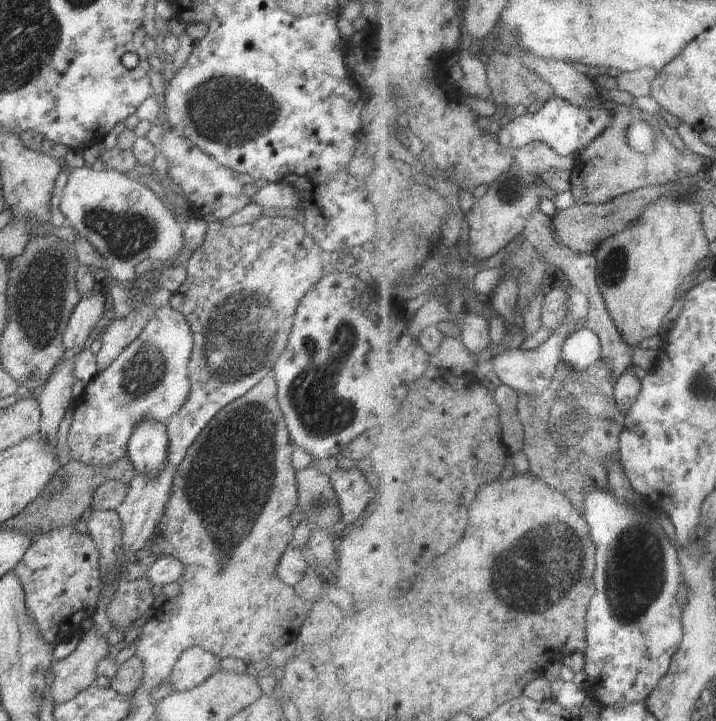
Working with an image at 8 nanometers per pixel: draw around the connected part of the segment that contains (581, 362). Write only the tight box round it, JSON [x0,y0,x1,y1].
[564,325,603,372]

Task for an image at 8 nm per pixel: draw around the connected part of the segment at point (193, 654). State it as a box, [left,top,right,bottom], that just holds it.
[165,648,220,691]

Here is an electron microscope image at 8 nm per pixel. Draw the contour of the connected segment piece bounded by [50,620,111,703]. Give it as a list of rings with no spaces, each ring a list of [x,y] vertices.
[[[92,621],[92,627],[85,630],[84,635],[78,642],[76,649],[67,657],[51,662],[51,672],[54,673],[54,681],[51,684],[51,695],[56,703],[71,701],[79,692],[86,690],[96,681],[96,667],[100,660],[106,658],[110,647],[107,636],[101,635],[95,628]]]

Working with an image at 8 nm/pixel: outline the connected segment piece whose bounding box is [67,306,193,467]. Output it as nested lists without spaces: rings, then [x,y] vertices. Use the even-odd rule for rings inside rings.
[[[171,306],[156,308],[144,330],[85,386],[80,402],[73,409],[67,437],[70,458],[90,467],[105,467],[127,456],[129,438],[142,421],[156,421],[166,426],[186,402],[190,392],[189,361],[193,334],[187,320]]]

